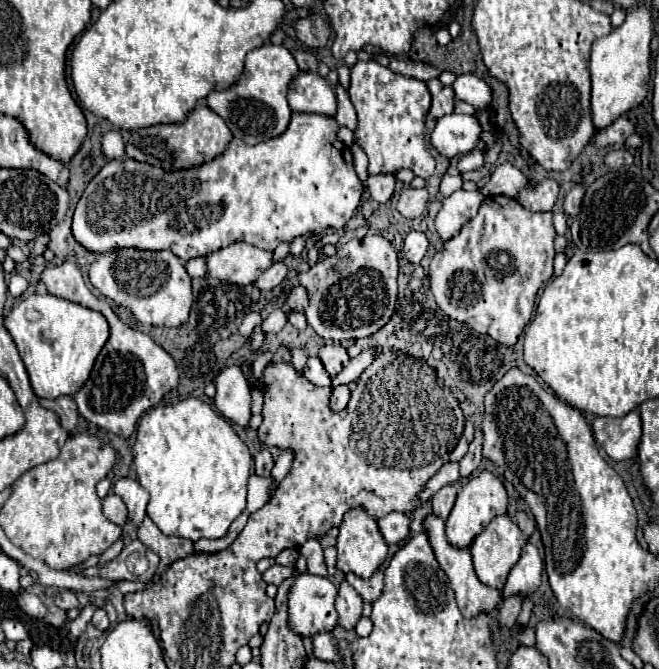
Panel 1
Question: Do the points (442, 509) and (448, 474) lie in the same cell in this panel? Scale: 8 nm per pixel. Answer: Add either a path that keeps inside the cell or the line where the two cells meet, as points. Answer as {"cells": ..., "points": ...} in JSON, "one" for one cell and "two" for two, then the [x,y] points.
{"cells":"two","points":[[430,500],[442,487],[444,487],[444,485],[458,485]]}

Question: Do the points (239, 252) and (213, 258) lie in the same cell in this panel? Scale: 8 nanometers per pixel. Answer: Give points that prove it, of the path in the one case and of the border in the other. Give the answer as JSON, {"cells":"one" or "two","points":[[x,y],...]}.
{"cells":"one","points":[[226,257]]}

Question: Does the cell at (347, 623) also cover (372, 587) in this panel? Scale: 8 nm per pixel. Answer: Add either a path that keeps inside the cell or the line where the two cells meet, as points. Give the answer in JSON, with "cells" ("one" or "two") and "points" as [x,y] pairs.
{"cells":"two","points":[[346,579],[358,591],[363,602]]}

